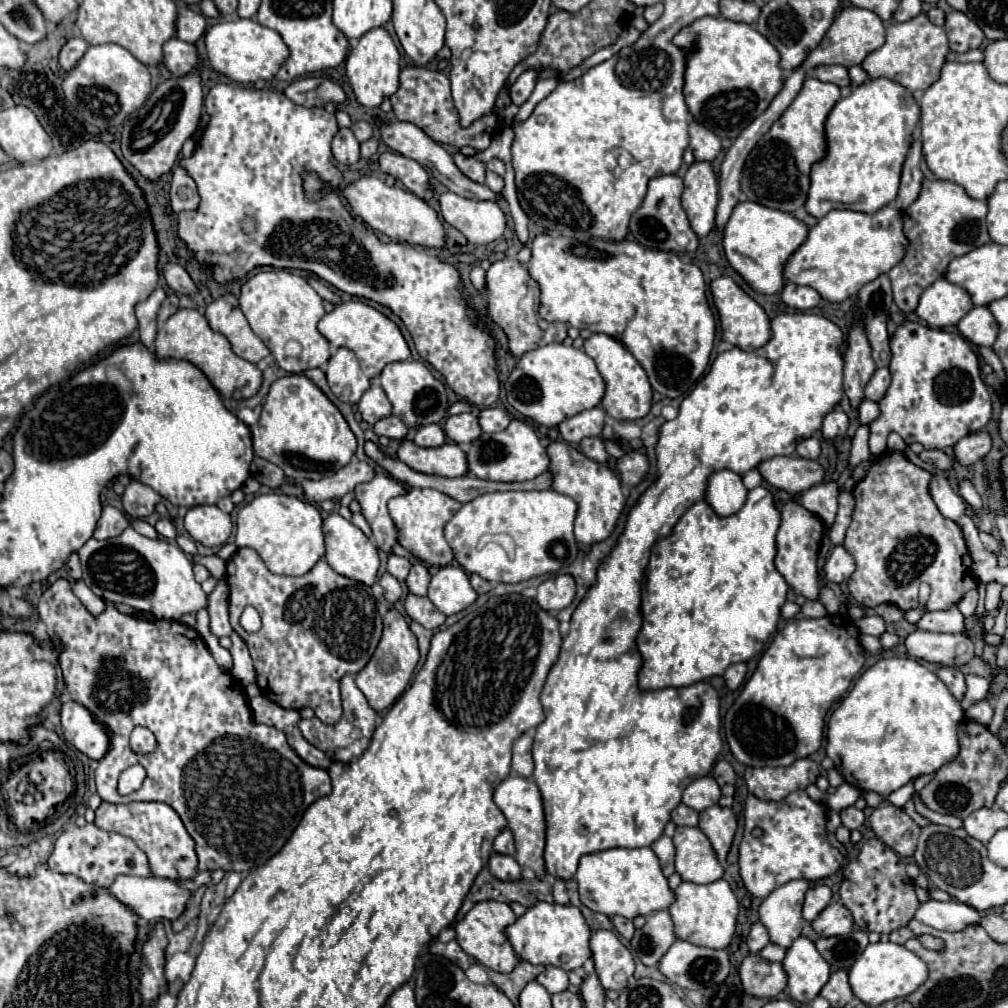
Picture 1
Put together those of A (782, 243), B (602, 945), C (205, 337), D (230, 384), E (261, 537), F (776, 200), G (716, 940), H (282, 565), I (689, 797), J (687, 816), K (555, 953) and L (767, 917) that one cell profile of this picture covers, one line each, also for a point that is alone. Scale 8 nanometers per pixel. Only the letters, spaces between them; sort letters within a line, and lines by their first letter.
A
B
C D
E H
F
G
I
J
K
L

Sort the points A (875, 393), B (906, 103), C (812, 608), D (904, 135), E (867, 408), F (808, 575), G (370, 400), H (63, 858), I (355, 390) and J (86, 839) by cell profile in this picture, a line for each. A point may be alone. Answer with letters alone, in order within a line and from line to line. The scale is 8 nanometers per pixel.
A
B D
C
E
F
G
H J
I

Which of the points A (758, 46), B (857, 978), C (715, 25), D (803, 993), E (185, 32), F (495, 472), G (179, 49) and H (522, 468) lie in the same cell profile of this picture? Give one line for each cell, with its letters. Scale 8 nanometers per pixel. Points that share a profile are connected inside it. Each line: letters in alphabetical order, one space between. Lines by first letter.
A C
B
D
E
F H
G

